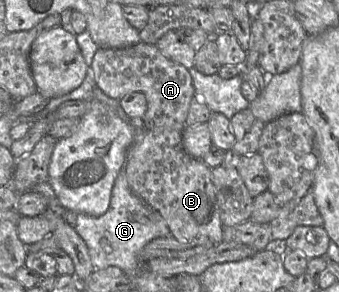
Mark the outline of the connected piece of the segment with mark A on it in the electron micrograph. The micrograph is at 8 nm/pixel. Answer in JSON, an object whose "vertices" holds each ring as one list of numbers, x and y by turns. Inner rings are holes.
{"vertices":[[139,42,127,48,98,48,90,68,94,74,96,86,108,97,120,100,132,92,142,92,145,95,147,110,142,118,145,130,167,127,183,131,186,127,189,107,195,97,192,77,186,67,166,58,156,47,156,44]]}

